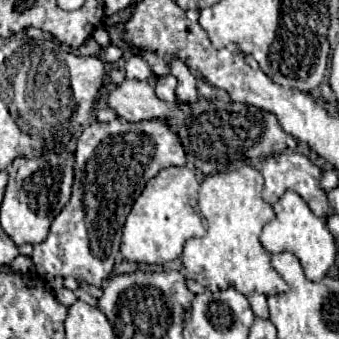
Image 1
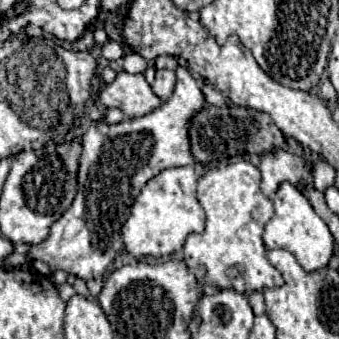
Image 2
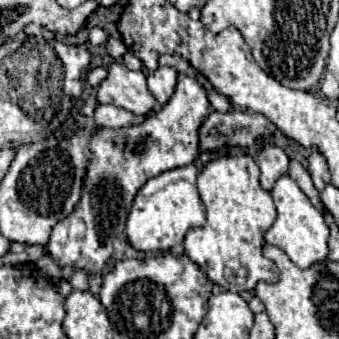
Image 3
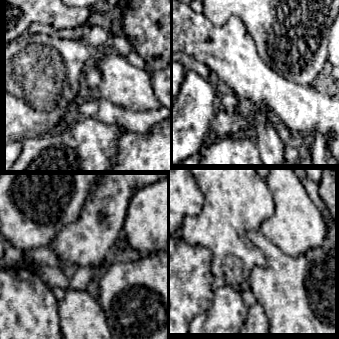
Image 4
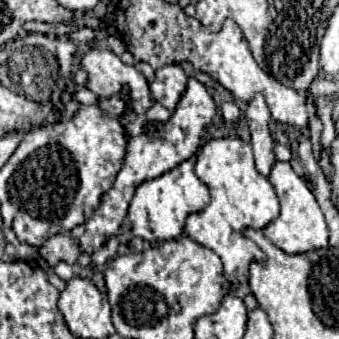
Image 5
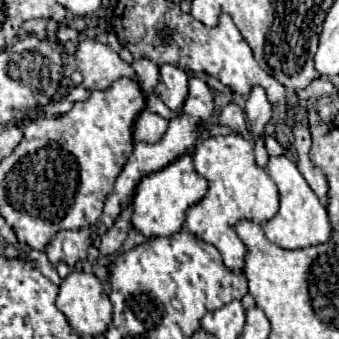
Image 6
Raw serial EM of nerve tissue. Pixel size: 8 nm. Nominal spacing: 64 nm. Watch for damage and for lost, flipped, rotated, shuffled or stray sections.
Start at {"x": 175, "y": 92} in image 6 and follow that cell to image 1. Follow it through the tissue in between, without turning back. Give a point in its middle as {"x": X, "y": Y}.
{"x": 166, "y": 87}

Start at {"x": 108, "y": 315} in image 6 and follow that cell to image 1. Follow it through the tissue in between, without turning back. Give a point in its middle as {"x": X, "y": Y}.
{"x": 90, "y": 337}

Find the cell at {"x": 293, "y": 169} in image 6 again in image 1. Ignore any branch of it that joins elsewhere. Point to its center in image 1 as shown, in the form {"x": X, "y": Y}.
{"x": 297, "y": 230}

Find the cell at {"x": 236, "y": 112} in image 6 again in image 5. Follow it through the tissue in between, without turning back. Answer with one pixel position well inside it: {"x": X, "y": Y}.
{"x": 230, "y": 111}

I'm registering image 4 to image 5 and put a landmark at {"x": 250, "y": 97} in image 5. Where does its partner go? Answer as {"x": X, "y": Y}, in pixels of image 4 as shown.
{"x": 253, "y": 91}

